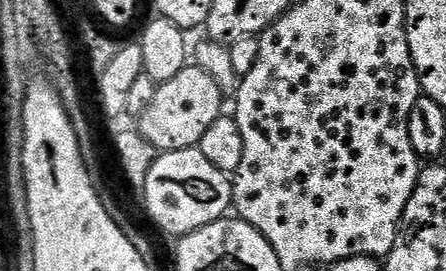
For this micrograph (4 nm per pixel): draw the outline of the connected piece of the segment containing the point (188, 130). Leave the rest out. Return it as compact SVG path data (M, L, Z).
M188 67L177 71L173 79L162 82L156 88L149 107L145 107L145 111L138 114L137 128L141 135L145 135L145 139L149 139L149 143L153 143L156 151L172 153L182 149L194 149L198 146L201 135L209 131L209 126L224 116L223 100L225 94L213 79L213 75L198 67Z

